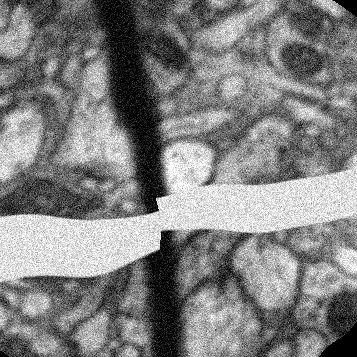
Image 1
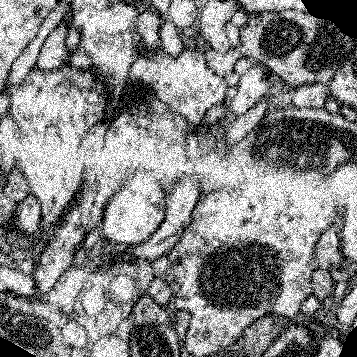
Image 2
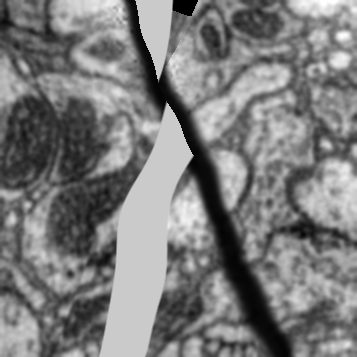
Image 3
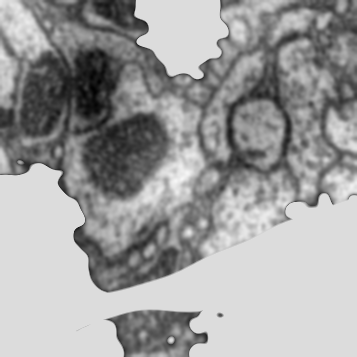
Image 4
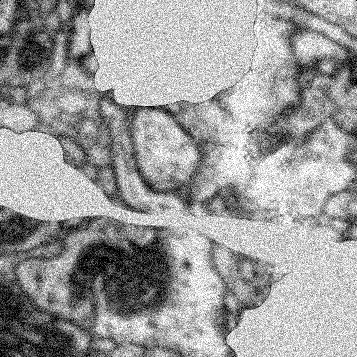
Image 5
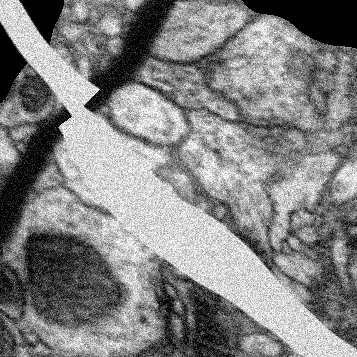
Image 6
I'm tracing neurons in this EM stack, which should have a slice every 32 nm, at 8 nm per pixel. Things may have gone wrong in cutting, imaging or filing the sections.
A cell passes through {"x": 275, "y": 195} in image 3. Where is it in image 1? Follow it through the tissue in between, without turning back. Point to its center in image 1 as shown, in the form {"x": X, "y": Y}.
{"x": 255, "y": 156}

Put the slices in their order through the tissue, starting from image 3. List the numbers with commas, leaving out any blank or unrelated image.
3, 6, 4, 1, 5, 2

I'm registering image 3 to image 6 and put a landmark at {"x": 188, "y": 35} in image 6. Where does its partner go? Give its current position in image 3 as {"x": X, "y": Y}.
{"x": 325, "y": 197}

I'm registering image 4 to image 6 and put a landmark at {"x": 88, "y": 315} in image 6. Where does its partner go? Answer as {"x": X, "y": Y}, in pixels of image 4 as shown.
{"x": 101, "y": 183}

